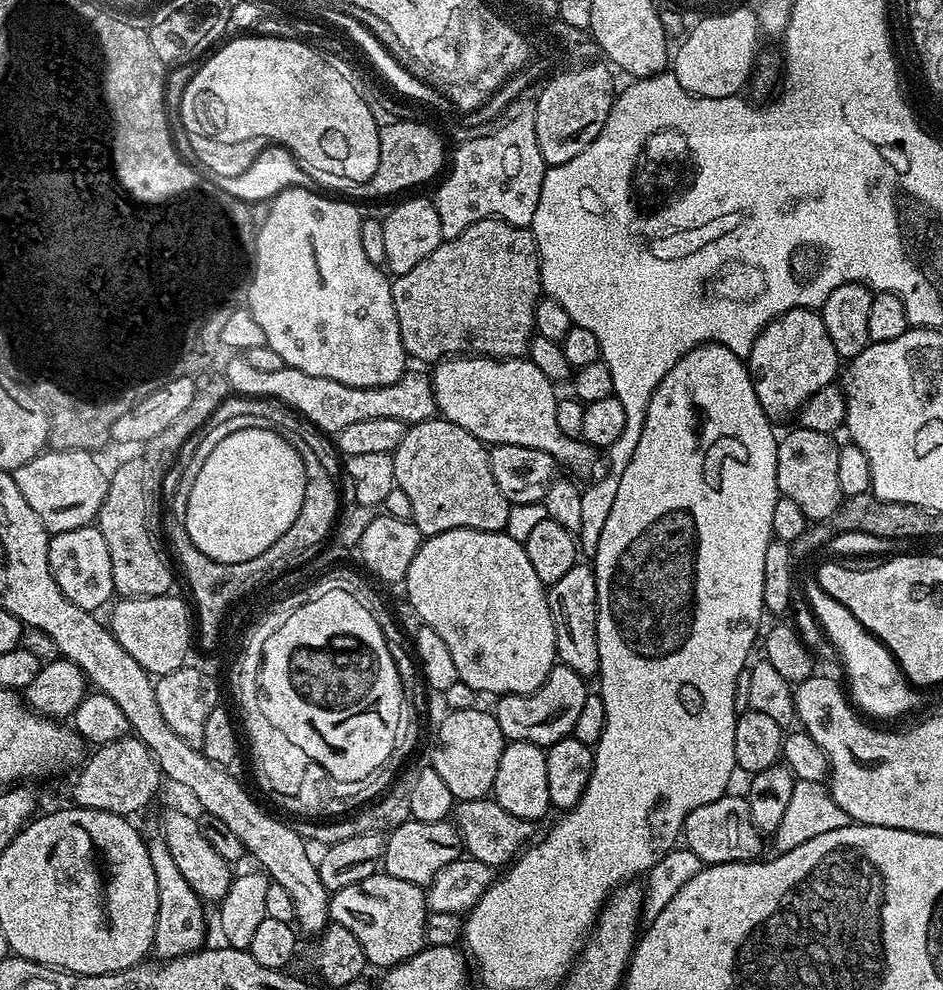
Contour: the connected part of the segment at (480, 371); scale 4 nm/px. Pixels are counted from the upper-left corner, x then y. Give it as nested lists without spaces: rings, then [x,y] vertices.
[[[461,354],[445,358],[435,365],[430,372],[432,390],[436,399],[436,411],[443,419],[454,422],[454,426],[462,426],[474,438],[484,441],[485,445],[509,444],[510,446],[530,446],[534,450],[542,450],[542,454],[550,454],[561,469],[569,468],[571,475],[576,478],[592,478],[597,475],[597,449],[591,444],[585,444],[582,439],[566,438],[558,430],[558,414],[556,401],[558,393],[554,389],[554,381],[546,378],[538,366],[527,358],[513,358],[511,360],[497,360],[495,356],[479,354]]]

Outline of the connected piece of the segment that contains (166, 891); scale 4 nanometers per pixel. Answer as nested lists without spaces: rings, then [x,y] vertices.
[[[156,838],[156,841],[151,841],[148,844],[148,854],[150,856],[150,866],[154,866],[154,878],[158,881],[158,918],[156,919],[156,929],[154,930],[154,938],[152,939],[152,952],[155,953],[161,961],[173,960],[179,956],[188,956],[191,952],[198,952],[201,948],[205,947],[206,940],[204,940],[204,935],[207,934],[208,928],[204,925],[204,910],[202,907],[202,901],[200,897],[194,894],[194,890],[190,886],[190,882],[186,882],[186,878],[182,878],[182,870],[178,870],[178,862],[174,862],[174,858],[170,858],[170,850],[165,846],[163,839]]]

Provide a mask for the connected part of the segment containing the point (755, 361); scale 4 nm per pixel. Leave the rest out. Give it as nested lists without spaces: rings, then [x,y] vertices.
[[[792,308],[776,320],[770,321],[761,330],[754,342],[751,354],[746,357],[746,363],[762,410],[769,418],[777,418],[776,416],[788,416],[791,412],[792,415],[799,413],[800,407],[815,392],[833,383],[837,379],[842,360],[834,350],[834,342],[830,342],[830,334],[826,334],[824,319],[820,317],[819,311],[811,308]]]

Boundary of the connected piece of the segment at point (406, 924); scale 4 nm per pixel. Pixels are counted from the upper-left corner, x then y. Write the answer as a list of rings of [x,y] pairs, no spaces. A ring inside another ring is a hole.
[[[375,872],[353,885],[333,891],[328,904],[329,919],[354,934],[369,965],[386,970],[425,947],[424,928],[427,897],[419,884],[404,882],[385,872]]]

